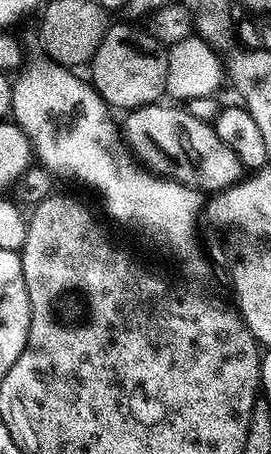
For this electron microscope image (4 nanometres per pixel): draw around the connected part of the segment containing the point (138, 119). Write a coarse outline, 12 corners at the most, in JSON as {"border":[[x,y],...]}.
{"border":[[144,104],[123,136],[152,175],[203,194],[245,169],[184,107]]}

